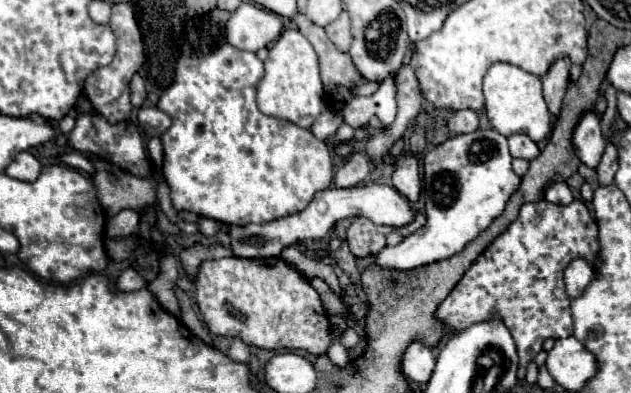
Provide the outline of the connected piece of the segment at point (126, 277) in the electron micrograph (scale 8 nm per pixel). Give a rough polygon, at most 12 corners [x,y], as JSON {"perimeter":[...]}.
{"perimeter":[[134,268],[124,270],[116,280],[120,292],[134,292],[148,282]]}

